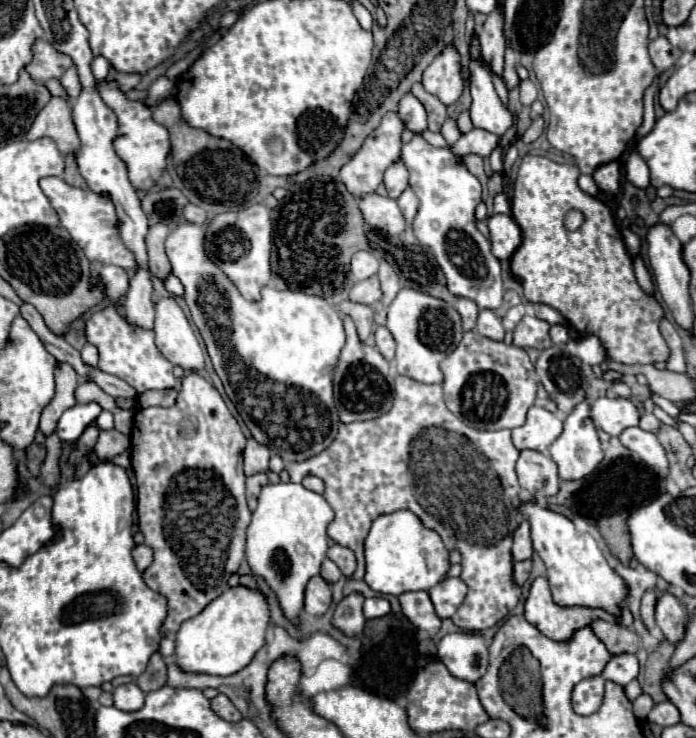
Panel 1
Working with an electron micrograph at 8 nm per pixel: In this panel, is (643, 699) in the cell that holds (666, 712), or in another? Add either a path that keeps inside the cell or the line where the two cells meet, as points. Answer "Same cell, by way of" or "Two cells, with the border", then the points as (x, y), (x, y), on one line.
Two cells, with the border (647, 722), (648, 714), (652, 711), (652, 708), (654, 708), (655, 705)

